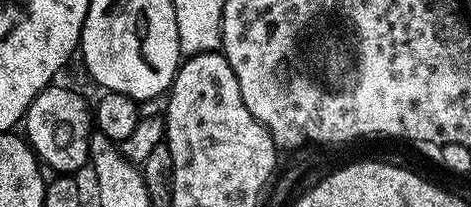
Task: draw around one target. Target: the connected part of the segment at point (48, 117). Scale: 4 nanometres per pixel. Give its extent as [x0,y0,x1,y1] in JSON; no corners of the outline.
[21,86,93,174]

